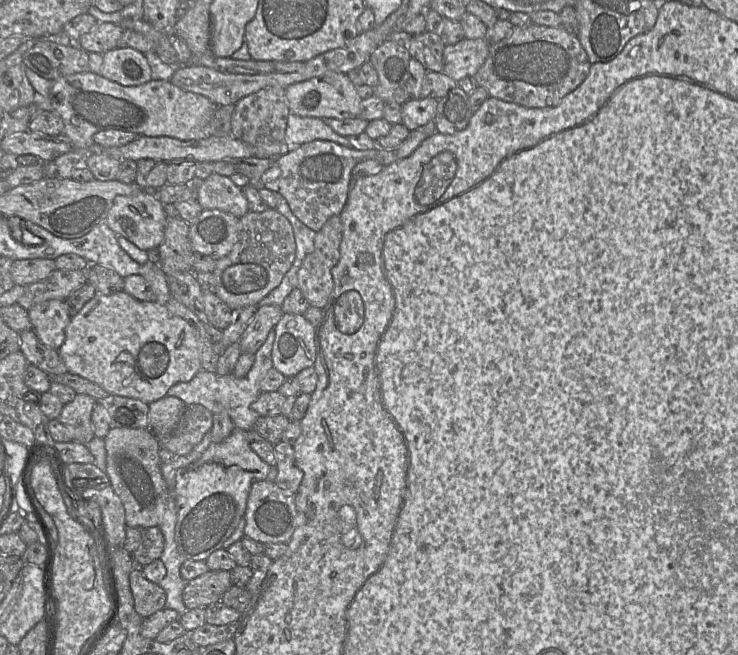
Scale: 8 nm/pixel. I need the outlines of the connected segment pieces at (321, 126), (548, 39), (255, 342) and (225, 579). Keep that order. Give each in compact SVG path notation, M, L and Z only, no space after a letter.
M290 113L286 127L290 147L298 147L314 140L329 140L351 147L347 137L337 134L322 118L305 117Z
M532 23L524 27L514 26L507 37L490 43L489 55L474 77L491 97L528 108L549 108L584 81L590 66L587 53L576 35L562 26Z
M264 305L257 309L240 339L242 353L255 354L283 315L282 307Z
M209 570L187 582L183 591L183 603L188 610L206 608L221 601L231 586L230 571Z

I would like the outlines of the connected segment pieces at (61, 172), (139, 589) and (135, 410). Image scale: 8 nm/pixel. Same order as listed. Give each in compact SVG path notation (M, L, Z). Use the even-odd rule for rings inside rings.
M91 71L63 76L51 81L53 81L53 85L49 95L49 109L58 113L62 118L64 122L63 134L70 139L73 147L70 152L53 161L58 178L71 178L73 171L82 165L87 155L93 151L94 135L100 131L115 129L132 132L139 136L166 136L179 140L206 139L216 132L217 105L207 97L185 91L170 81L152 79L138 86L122 86Z
M135 565L130 572L129 581L134 609L144 619L165 608L166 593L158 584L147 580L141 568Z
M108 394L97 402L107 410L110 428L148 428L149 405L141 400Z

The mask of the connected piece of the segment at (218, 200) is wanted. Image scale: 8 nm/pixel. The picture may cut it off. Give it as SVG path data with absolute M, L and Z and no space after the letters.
M212 173L196 183L196 201L205 209L218 209L237 218L249 212L243 189L236 186L228 176Z

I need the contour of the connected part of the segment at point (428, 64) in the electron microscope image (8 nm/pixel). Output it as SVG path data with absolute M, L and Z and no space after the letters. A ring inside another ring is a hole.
M425 31L412 36L407 49L411 57L417 59L427 71L442 72L445 46L438 33Z

